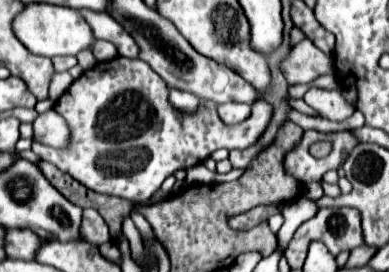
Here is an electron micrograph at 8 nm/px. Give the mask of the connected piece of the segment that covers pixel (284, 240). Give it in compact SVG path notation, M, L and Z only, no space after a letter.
M300 196L298 200L288 202L288 204L282 208L284 224L282 224L282 228L278 230L278 236L276 236L276 238L278 238L278 248L280 248L280 252L286 250L286 246L288 246L288 242L290 242L290 238L294 236L296 228L298 228L302 222L306 222L310 216L314 216L316 212L318 212L316 204L314 204L314 202L302 202L302 196Z

